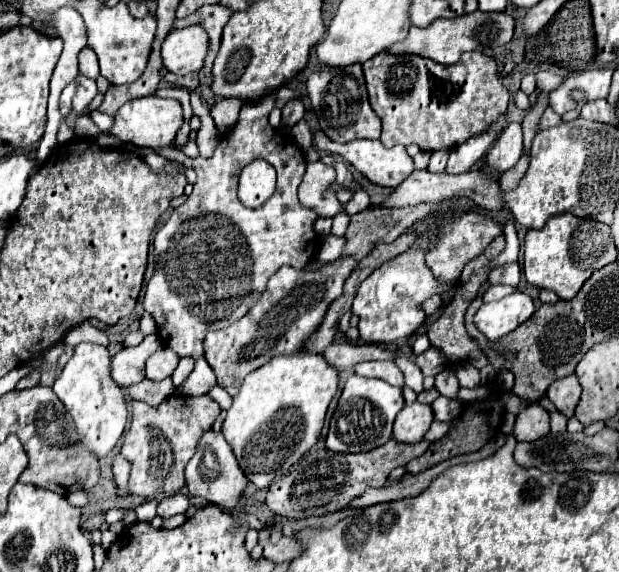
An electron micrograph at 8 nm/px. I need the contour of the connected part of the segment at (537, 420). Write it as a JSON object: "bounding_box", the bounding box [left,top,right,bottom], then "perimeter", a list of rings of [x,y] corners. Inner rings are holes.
{"bounding_box":[514,404,550,442],"perimeter":[[[534,404],[518,414],[514,426],[514,436],[518,442],[534,442],[538,438],[544,438],[548,432],[550,432],[550,412],[544,406]]]}

